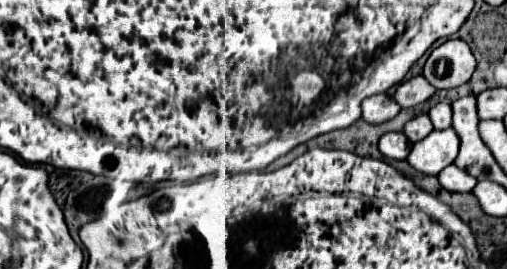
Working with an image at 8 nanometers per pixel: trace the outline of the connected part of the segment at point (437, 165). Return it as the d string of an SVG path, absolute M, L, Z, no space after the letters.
M453 129L431 131L425 139L413 143L411 153L407 155L407 163L423 175L437 175L455 161L457 149L459 137Z

